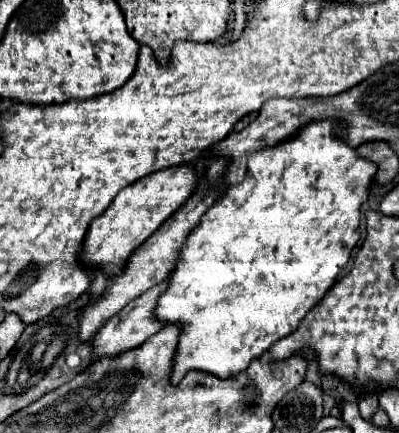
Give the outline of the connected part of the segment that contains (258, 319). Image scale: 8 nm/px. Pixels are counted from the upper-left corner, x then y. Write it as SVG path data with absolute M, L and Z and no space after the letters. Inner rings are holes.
M335 120L311 122L305 128L301 128L301 132L295 134L293 140L285 140L285 142L281 142L273 148L263 148L263 150L255 152L255 156L251 156L251 160L248 160L247 174L245 174L243 182L225 188L225 192L209 208L209 212L205 212L201 216L197 228L193 228L193 232L187 234L187 240L183 242L183 248L177 256L177 266L169 276L169 286L159 296L159 302L157 302L157 308L155 308L155 318L159 322L181 326L179 344L177 344L177 350L175 350L175 360L173 360L171 376L169 376L171 384L179 382L183 378L183 374L189 372L189 370L209 372L209 374L219 376L219 378L229 378L229 376L235 376L237 372L245 370L251 364L251 360L261 358L273 342L295 332L295 328L301 324L301 320L307 316L307 312L315 304L319 304L319 300L323 300L323 294L327 294L329 288L335 284L339 272L349 262L351 250L355 248L355 244L360 239L359 220L361 220L361 212L359 212L359 208L367 200L369 184L373 182L373 176L377 172L375 164L357 156L357 152L353 148L349 148L345 142L341 142L335 136L335 130L339 126L341 124L335 122Z

